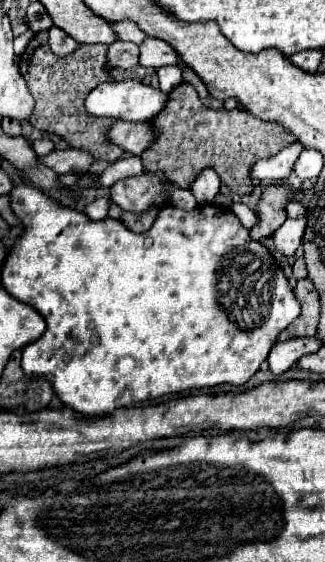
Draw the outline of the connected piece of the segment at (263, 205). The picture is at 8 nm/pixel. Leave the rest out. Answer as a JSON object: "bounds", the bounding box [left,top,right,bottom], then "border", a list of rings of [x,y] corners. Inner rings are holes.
{"bounds":[249,184,305,242],"border":[[[269,184],[263,188],[263,194],[257,202],[257,224],[249,230],[251,238],[261,242],[269,238],[281,222],[285,222],[287,216],[287,204],[289,202],[303,202],[305,192],[293,190],[287,184]]]}

